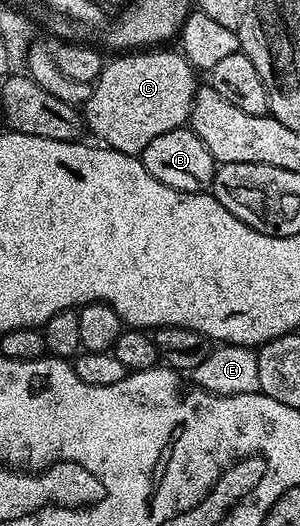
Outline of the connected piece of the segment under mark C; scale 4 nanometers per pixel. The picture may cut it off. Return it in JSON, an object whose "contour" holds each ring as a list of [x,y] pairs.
{"contour":[[[138,50],[133,54],[118,54],[111,64],[109,61],[103,67],[84,105],[84,124],[88,132],[95,136],[95,141],[129,156],[138,156],[144,146],[152,142],[152,138],[160,138],[160,134],[168,134],[168,130],[176,130],[189,121],[194,96],[200,87],[200,81],[194,77],[197,76],[196,69],[182,57],[181,51],[162,51],[166,50]]]}

